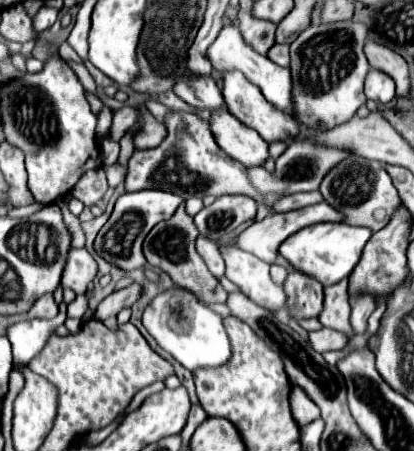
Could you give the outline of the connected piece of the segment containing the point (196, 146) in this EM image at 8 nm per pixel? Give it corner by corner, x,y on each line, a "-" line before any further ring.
171,113
165,117
165,125
169,135
157,149
133,153
129,159
129,173
125,179
127,191
141,191
141,189
161,189
183,199
189,197
205,197
205,195
233,195
243,193
253,199
263,199
269,209
279,195
299,193
299,191
313,191
319,189
323,173
337,165
347,157
347,153
337,149
311,149
311,145
303,145
303,139
295,139
287,151
277,159
275,173
269,175
263,167
251,169
233,161
223,149
215,143
211,129
205,121
191,113

